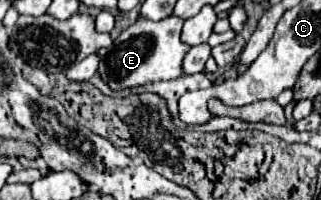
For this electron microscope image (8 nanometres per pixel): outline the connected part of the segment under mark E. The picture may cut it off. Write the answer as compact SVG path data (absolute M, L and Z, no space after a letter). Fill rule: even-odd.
M168 16L164 20L152 22L146 18L138 18L132 26L128 26L110 48L102 48L100 54L100 76L102 80L114 88L132 88L132 86L142 86L148 82L156 82L156 80L172 80L182 76L182 60L186 56L186 52L190 50L188 44L184 44L180 40L180 32L182 32L182 24L184 20L180 20L178 16Z

